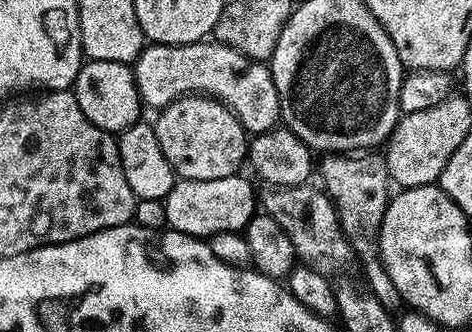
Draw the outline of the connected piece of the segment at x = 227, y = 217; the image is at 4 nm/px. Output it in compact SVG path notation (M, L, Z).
M241 177L219 180L181 178L174 181L171 192L163 200L167 208L168 229L200 239L228 230L244 231L255 213L255 190L253 194L252 184Z

